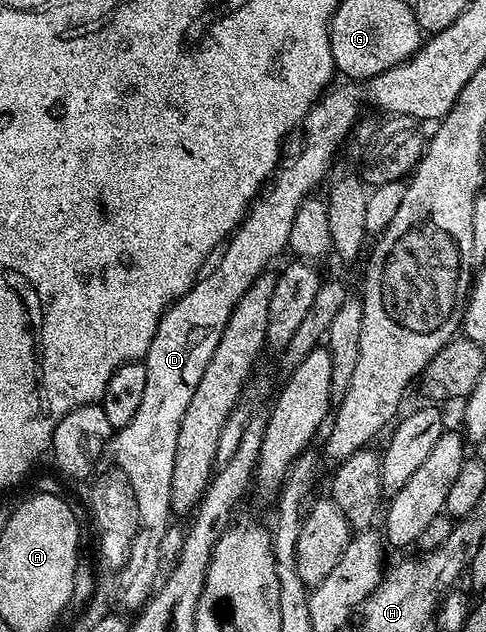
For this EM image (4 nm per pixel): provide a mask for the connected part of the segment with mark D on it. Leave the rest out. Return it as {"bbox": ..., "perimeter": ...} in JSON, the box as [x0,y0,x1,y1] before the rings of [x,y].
{"bbox":[107,85,361,611],"perimeter":[[[346,85],[350,86],[329,89],[309,108],[302,123],[304,135],[300,138],[300,151],[289,158],[287,155],[272,177],[260,187],[248,213],[227,239],[220,263],[197,278],[195,284],[164,311],[154,340],[142,359],[146,367],[142,405],[126,428],[113,433],[107,448],[110,458],[112,454],[111,465],[126,472],[130,478],[138,504],[137,534],[130,548],[128,563],[115,584],[114,602],[117,607],[121,606],[121,611],[139,611],[152,597],[161,577],[160,549],[172,514],[170,479],[174,476],[178,428],[182,428],[186,404],[190,404],[194,388],[198,388],[198,380],[202,380],[202,372],[206,372],[206,364],[210,364],[210,356],[214,356],[214,348],[218,348],[222,328],[226,328],[226,320],[230,320],[234,304],[242,300],[242,292],[246,292],[246,288],[250,288],[250,284],[254,284],[254,280],[271,267],[268,265],[280,253],[288,250],[290,228],[294,225],[294,216],[298,216],[298,208],[315,191],[312,189],[327,179],[337,161],[336,153],[341,153],[353,126],[361,117],[360,94],[355,85]]]}

